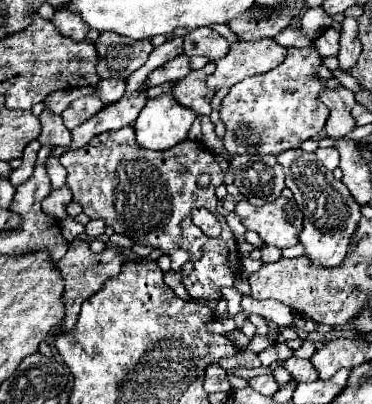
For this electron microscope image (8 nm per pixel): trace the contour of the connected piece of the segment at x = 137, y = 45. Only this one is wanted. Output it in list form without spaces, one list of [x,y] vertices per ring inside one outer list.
[[[104,31],[94,43],[98,53],[96,73],[100,79],[126,79],[130,73],[140,69],[152,53],[150,39],[134,41],[114,31]]]

